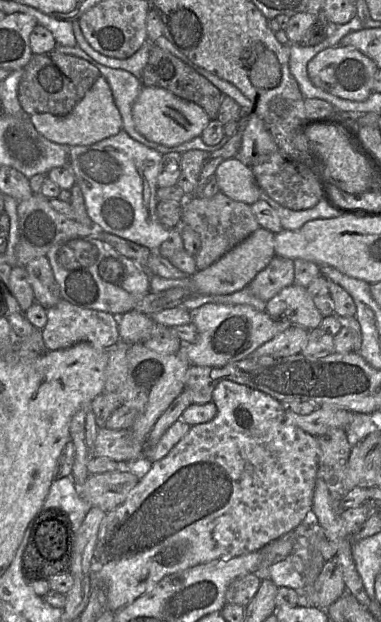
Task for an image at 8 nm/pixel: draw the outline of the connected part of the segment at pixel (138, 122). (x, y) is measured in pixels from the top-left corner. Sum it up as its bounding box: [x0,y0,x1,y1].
[132,86,210,147]

